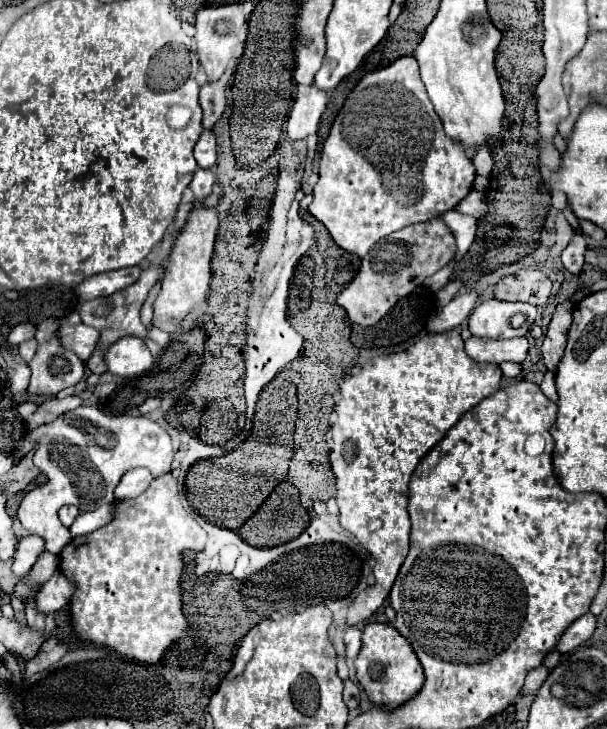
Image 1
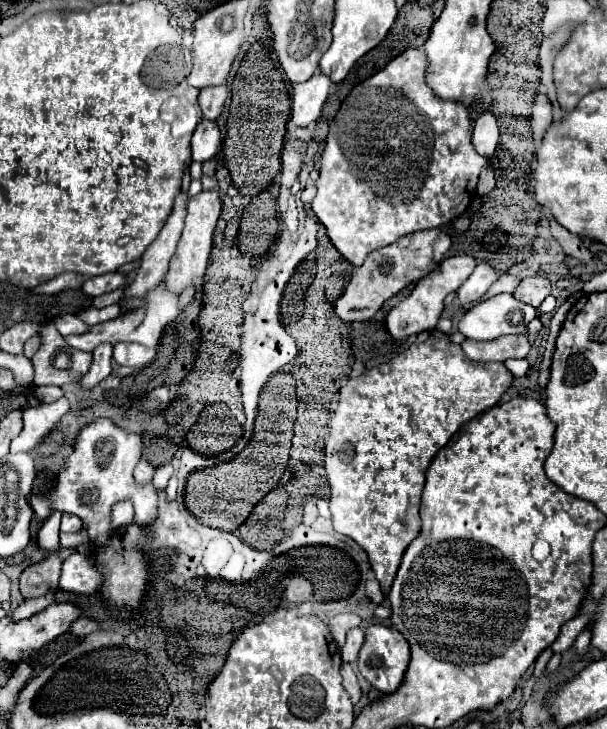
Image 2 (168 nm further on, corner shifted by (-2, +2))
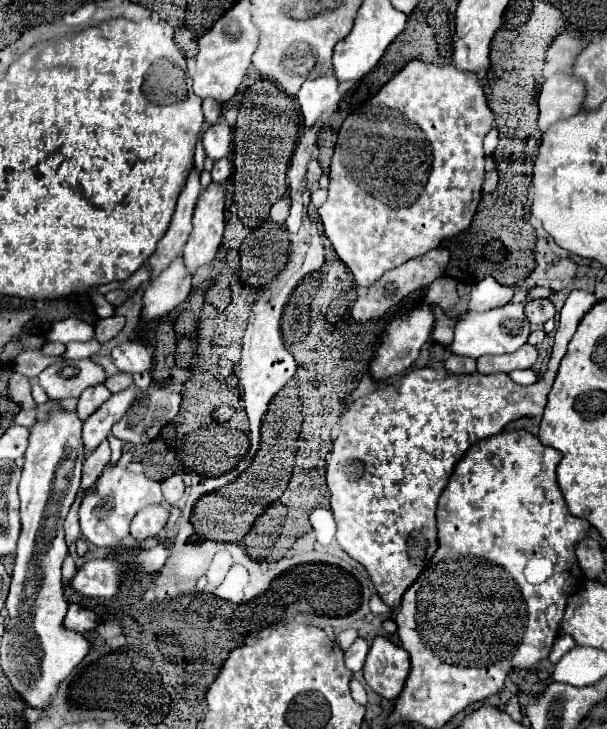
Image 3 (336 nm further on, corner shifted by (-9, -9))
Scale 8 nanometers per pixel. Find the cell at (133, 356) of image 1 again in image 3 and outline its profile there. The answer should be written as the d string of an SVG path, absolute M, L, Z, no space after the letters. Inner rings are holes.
M122 342L112 350L112 362L120 372L150 372L152 352L142 342Z

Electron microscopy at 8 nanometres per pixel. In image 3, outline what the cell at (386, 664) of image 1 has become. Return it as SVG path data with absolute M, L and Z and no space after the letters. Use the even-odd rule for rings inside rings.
M376 636L366 656L364 680L386 700L396 700L410 672L410 654L384 636Z

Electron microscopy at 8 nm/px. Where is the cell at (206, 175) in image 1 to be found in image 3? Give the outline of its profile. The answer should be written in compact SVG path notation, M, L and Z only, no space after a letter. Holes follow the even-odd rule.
M222 158L222 160L214 162L214 168L212 168L212 180L214 180L216 184L222 184L228 176L230 176L230 162L228 162L228 158Z

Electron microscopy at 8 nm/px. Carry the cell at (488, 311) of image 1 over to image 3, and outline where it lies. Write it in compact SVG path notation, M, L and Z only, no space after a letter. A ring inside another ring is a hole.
M506 304L490 312L466 312L460 316L460 322L454 328L452 352L460 356L480 358L486 354L508 354L516 352L528 342L530 322L526 320L522 304Z

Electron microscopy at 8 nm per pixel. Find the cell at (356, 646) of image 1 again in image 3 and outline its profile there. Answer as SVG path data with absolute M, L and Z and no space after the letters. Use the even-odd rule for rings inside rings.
M356 638L354 644L344 652L346 668L352 670L352 672L360 672L362 666L364 666L366 654L368 654L368 642L364 638Z

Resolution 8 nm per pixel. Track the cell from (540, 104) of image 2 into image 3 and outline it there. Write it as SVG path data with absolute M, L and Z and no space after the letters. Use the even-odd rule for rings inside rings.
M560 74L548 78L542 84L538 96L540 132L546 132L558 120L566 120L578 114L582 100L584 100L584 84L580 80L574 80L572 74Z

